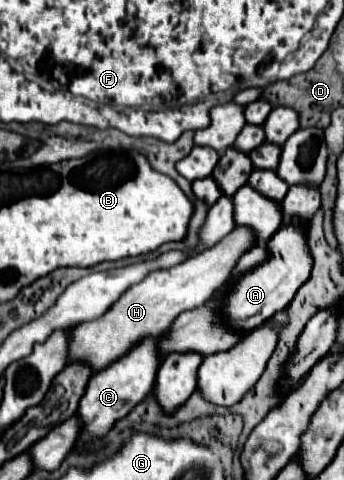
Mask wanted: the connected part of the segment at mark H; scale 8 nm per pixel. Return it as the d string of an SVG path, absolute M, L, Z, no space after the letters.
M236 226L234 232L224 236L216 246L194 254L188 258L188 262L180 262L180 266L172 266L168 270L154 270L148 274L148 278L144 278L144 282L128 288L108 308L108 312L102 314L102 318L82 322L68 332L68 364L82 358L90 362L92 372L100 372L120 356L126 356L138 342L164 334L178 314L202 306L216 290L228 284L240 256L252 250L256 244L258 242L252 228Z

